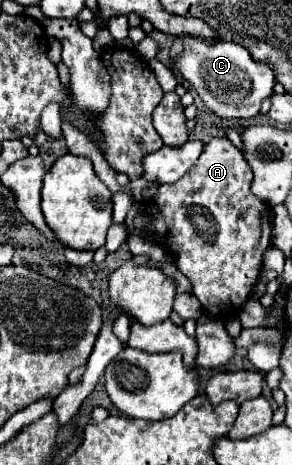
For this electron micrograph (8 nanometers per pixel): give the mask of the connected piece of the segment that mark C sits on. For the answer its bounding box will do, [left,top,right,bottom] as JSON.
[177,37,275,119]

